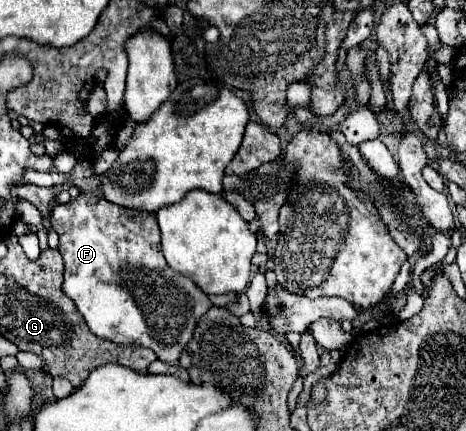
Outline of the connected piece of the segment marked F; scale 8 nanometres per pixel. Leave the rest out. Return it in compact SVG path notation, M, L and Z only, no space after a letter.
M80 194L68 204L54 206L50 224L60 236L58 250L64 258L64 292L74 300L88 328L96 336L108 338L116 344L146 346L154 350L162 362L176 364L182 348L192 338L196 320L206 314L210 304L194 280L174 272L164 260L156 216L114 206L112 202L94 198L92 194Z

